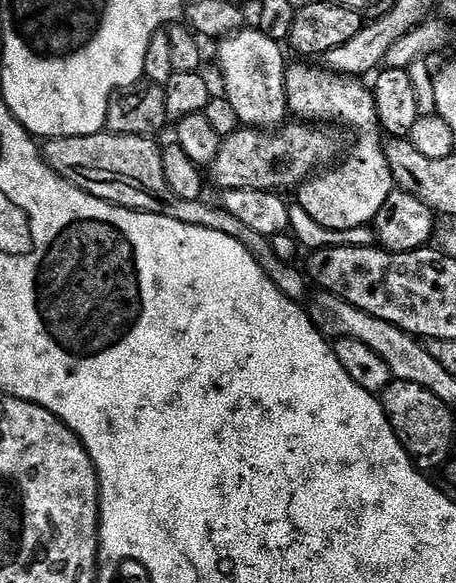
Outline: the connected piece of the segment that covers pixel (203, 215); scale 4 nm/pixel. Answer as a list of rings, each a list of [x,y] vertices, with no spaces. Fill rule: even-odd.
[[[100,132],[89,136],[69,136],[68,138],[48,138],[42,143],[41,153],[43,158],[51,165],[53,172],[57,172],[65,180],[73,178],[77,170],[73,168],[97,168],[97,170],[109,170],[109,172],[123,172],[127,176],[133,176],[141,180],[145,186],[167,194],[169,200],[173,200],[175,210],[167,210],[169,217],[173,220],[181,220],[181,224],[193,224],[201,228],[209,228],[213,232],[225,232],[225,236],[233,236],[233,240],[240,242],[244,248],[257,260],[257,264],[263,262],[263,254],[267,250],[274,250],[272,239],[261,236],[261,232],[253,232],[253,228],[237,220],[227,210],[215,206],[203,206],[200,201],[192,206],[181,204],[181,200],[175,200],[172,190],[163,190],[165,180],[165,168],[163,167],[163,152],[160,143],[155,143],[154,137],[133,136],[132,134],[112,134],[110,132]]]

